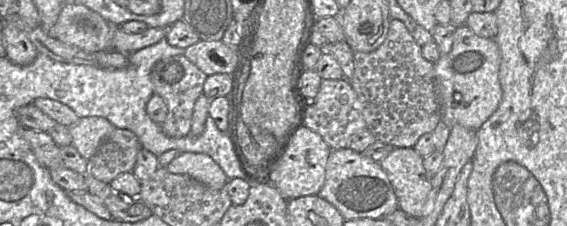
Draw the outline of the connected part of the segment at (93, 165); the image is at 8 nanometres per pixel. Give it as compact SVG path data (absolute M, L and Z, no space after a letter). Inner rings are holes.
M115 128L88 161L88 173L109 184L124 172L132 172L142 146L128 129Z

